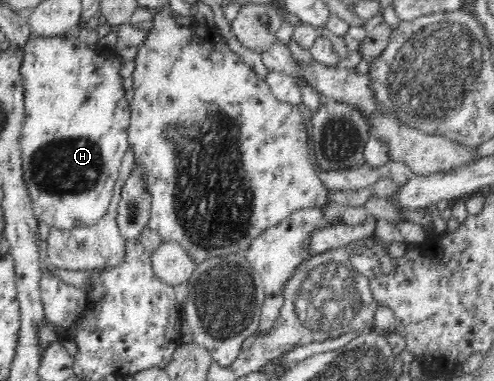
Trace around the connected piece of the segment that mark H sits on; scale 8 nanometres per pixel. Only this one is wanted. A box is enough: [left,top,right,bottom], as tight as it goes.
[20,34,130,230]

